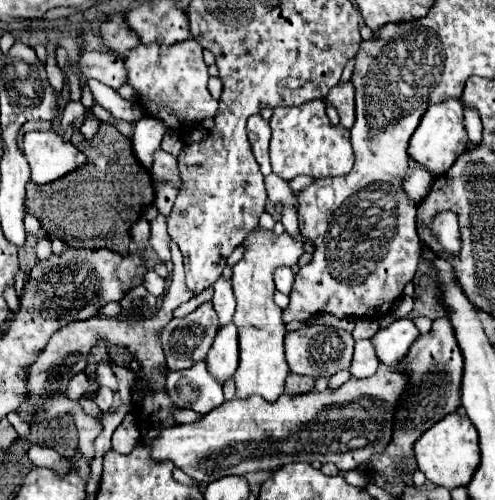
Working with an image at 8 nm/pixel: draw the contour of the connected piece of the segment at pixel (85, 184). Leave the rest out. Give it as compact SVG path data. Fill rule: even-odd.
M103 122L91 140L91 164L45 186L29 182L25 206L47 232L55 234L67 246L109 248L129 254L131 226L139 220L141 210L153 202L153 192L151 176L133 156L131 142L113 124Z

